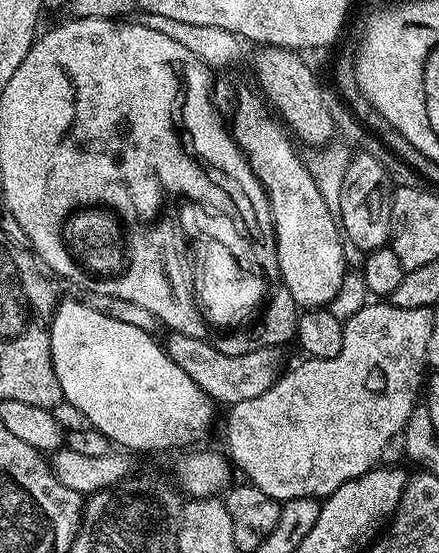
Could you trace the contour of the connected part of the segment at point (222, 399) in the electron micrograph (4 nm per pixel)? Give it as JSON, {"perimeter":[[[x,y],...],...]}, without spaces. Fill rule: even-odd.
{"perimeter":[[[168,331],[166,337],[168,340],[163,340],[162,346],[174,361],[174,365],[178,365],[178,369],[182,369],[182,373],[186,373],[186,377],[190,377],[190,381],[194,381],[194,385],[198,385],[198,389],[207,393],[208,398],[216,405],[220,405],[220,403],[231,405],[238,401],[250,401],[250,397],[262,397],[262,393],[266,393],[266,389],[270,389],[276,384],[278,374],[282,369],[282,366],[280,367],[282,351],[278,347],[263,347],[254,349],[254,353],[238,353],[238,357],[230,357],[230,353],[222,353],[217,349],[215,342],[208,339],[186,337],[186,333],[177,331]]]}

